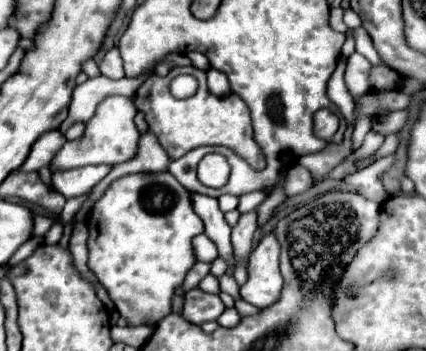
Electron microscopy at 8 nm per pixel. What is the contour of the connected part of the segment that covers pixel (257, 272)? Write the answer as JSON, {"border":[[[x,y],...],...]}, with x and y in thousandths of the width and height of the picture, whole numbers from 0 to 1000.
{"border":[[[641,667],[613,678],[603,707],[589,712],[585,798],[566,815],[566,849],[594,872],[627,877],[660,849],[664,786],[655,775],[655,695]]]}

